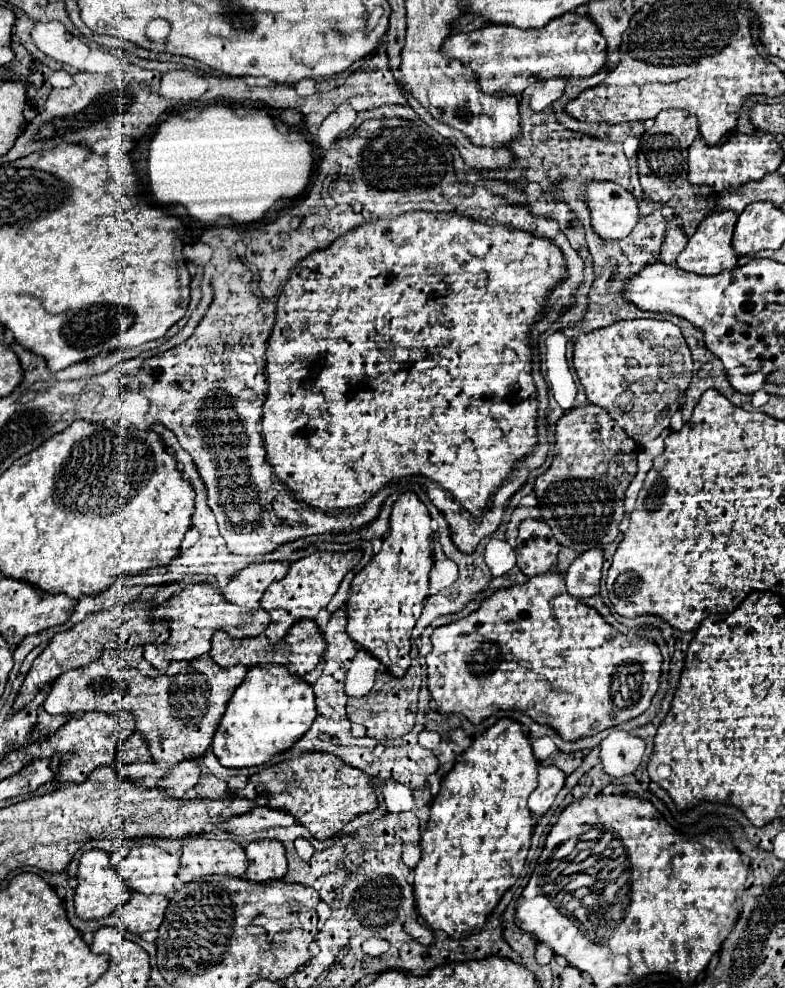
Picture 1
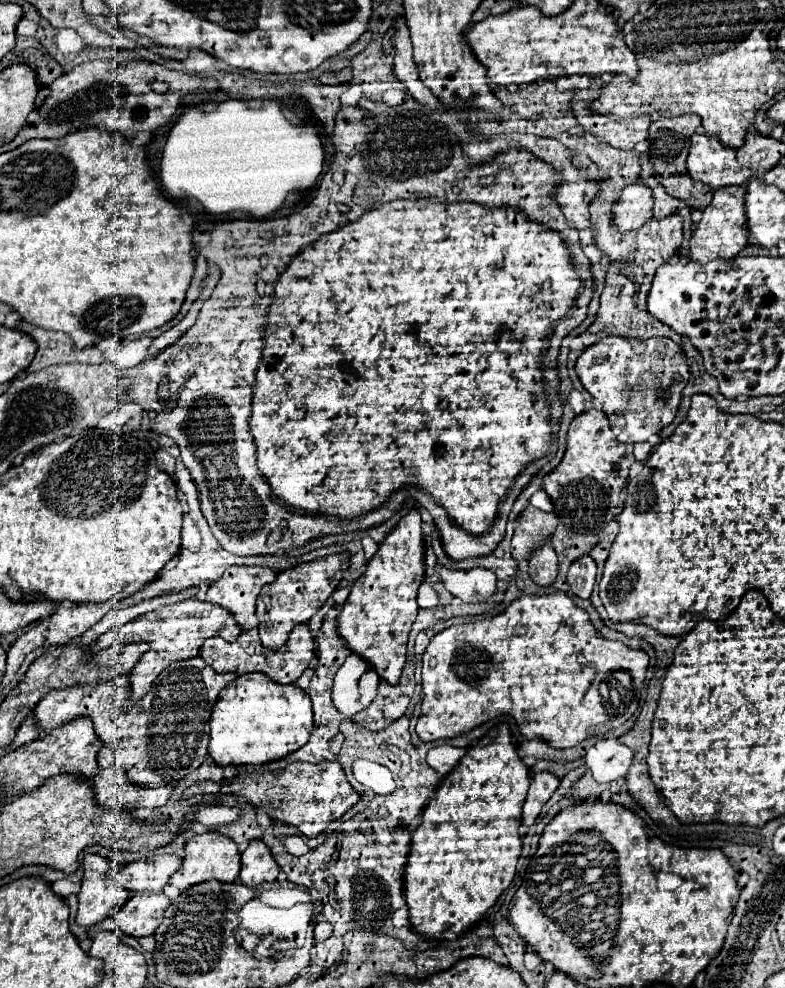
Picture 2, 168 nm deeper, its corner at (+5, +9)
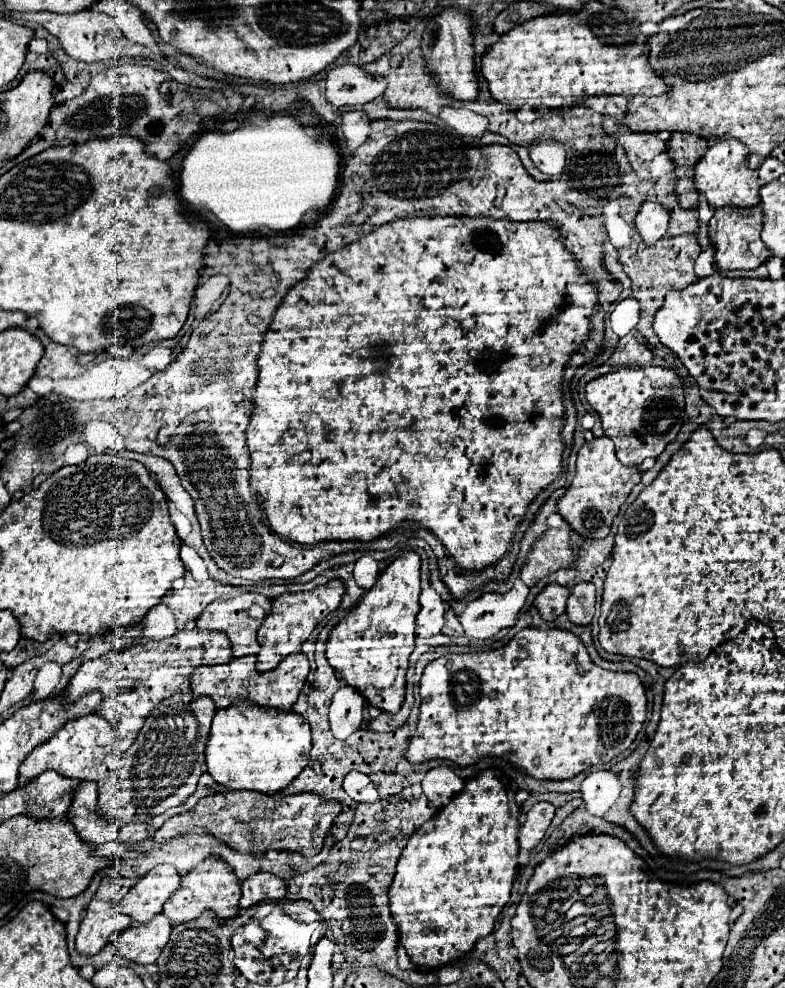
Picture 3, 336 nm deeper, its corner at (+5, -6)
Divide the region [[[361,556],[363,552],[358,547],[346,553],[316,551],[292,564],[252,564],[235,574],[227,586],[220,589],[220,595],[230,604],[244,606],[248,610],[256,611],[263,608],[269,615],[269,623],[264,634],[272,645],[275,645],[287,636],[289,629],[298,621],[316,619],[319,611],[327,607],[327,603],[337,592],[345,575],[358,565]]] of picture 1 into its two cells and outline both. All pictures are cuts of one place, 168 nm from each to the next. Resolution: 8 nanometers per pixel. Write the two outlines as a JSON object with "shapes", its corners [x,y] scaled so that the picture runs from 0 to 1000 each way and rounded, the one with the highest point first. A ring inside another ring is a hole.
{"shapes":[[[[457,554],[441,560],[403,558],[394,564],[369,571],[362,586],[343,592],[332,606],[331,615],[343,622],[336,642],[346,653],[357,651],[380,629],[403,627],[406,618],[417,614],[417,610],[429,599],[439,582],[456,572],[460,563],[462,559]]],[[[338,569],[317,572],[299,581],[280,602],[293,611],[306,612],[316,617],[331,616],[335,600],[348,589],[362,586],[369,570]]]]}

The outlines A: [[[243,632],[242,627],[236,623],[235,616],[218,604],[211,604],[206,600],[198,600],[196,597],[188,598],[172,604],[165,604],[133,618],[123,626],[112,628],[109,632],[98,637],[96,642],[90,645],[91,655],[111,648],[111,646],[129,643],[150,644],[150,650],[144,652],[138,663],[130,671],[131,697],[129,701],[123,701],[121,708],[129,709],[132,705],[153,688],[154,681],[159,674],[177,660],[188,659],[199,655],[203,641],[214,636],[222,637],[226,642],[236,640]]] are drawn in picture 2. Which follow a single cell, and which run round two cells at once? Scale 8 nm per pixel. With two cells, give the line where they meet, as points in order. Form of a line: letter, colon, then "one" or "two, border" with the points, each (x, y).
A: one

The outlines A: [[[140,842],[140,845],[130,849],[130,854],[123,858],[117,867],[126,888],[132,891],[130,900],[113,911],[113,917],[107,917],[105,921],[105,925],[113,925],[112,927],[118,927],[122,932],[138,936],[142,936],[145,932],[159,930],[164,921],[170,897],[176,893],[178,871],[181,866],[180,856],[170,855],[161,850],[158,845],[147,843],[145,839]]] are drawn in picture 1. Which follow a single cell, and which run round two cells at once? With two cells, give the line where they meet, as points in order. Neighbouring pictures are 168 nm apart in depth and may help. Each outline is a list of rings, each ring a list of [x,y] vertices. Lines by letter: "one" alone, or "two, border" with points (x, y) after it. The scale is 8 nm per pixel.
A: two, border (132, 892), (138, 891), (144, 894), (160, 893), (169, 897)

